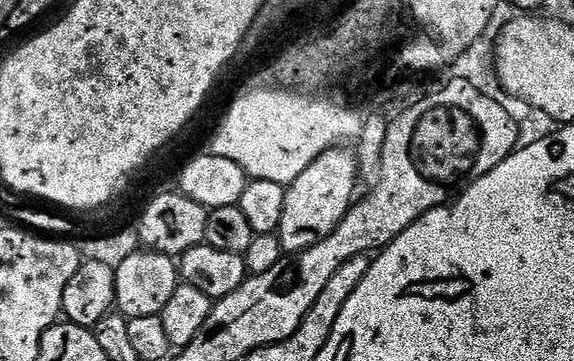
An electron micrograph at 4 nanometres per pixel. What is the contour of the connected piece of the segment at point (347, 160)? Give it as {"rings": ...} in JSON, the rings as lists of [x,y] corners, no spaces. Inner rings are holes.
{"rings":[[[334,146],[325,151],[322,156],[295,182],[288,185],[283,206],[283,222],[279,229],[281,237],[281,251],[285,254],[306,252],[311,246],[323,242],[323,238],[330,236],[339,226],[339,222],[349,212],[354,203],[353,191],[359,181],[358,163],[356,155],[342,146]]]}

